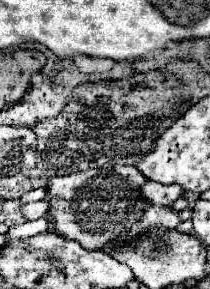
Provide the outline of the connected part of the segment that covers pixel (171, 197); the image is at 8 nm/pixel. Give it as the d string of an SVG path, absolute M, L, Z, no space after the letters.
M145 182L139 188L139 194L147 204L173 204L181 196L181 192L183 190L177 184L163 186L163 184L155 184L155 182Z

